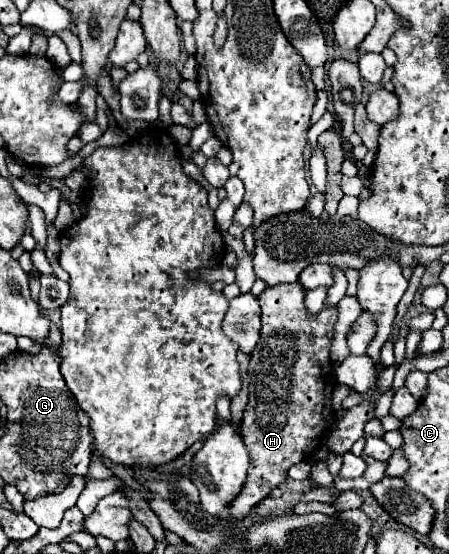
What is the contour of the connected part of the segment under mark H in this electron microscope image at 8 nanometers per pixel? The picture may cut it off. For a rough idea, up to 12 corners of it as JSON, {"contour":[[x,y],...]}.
{"contour":[[266,288],[250,356],[242,520],[336,422],[336,306]]}

